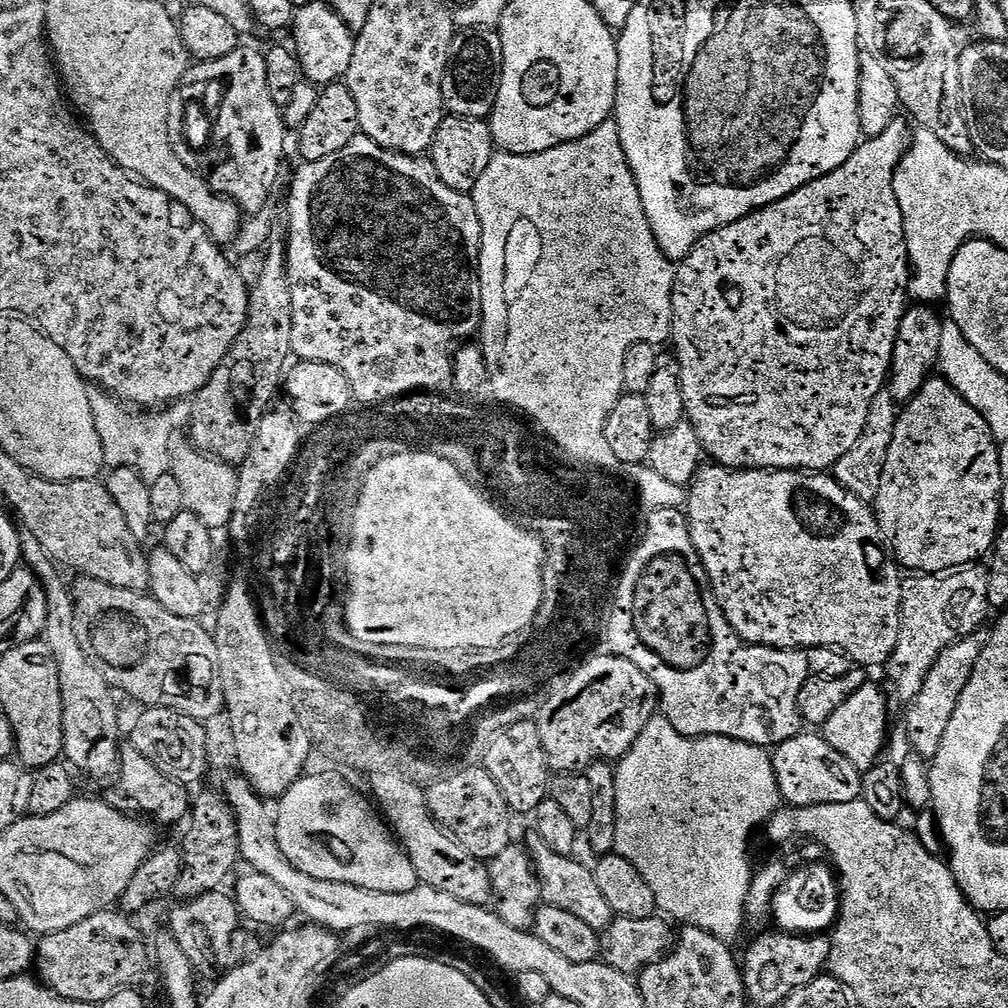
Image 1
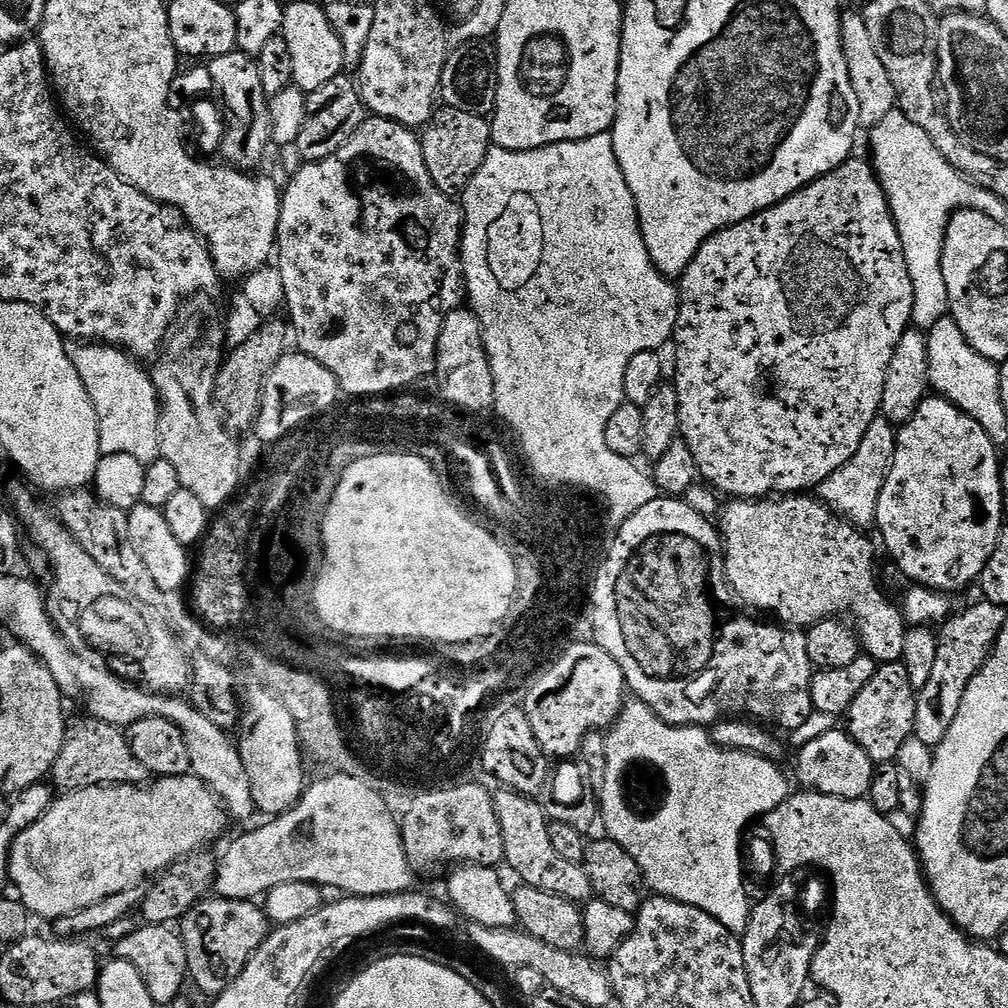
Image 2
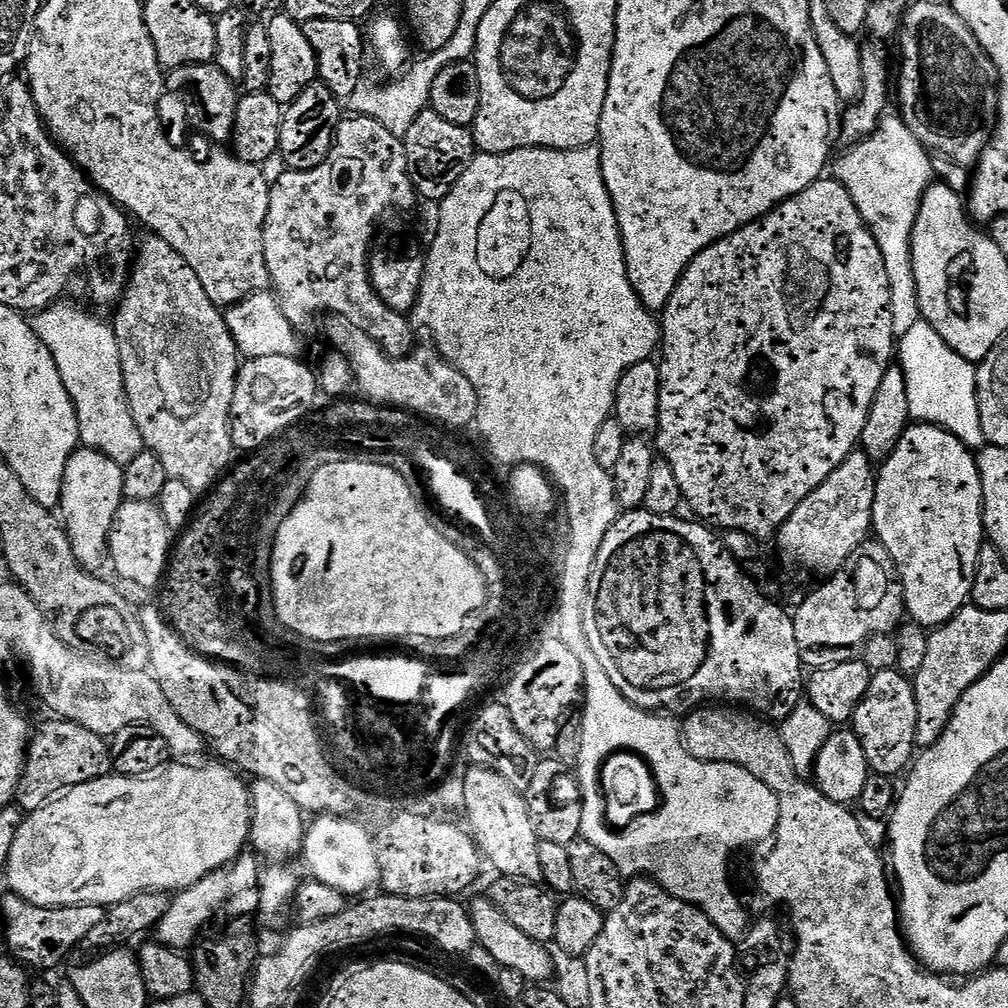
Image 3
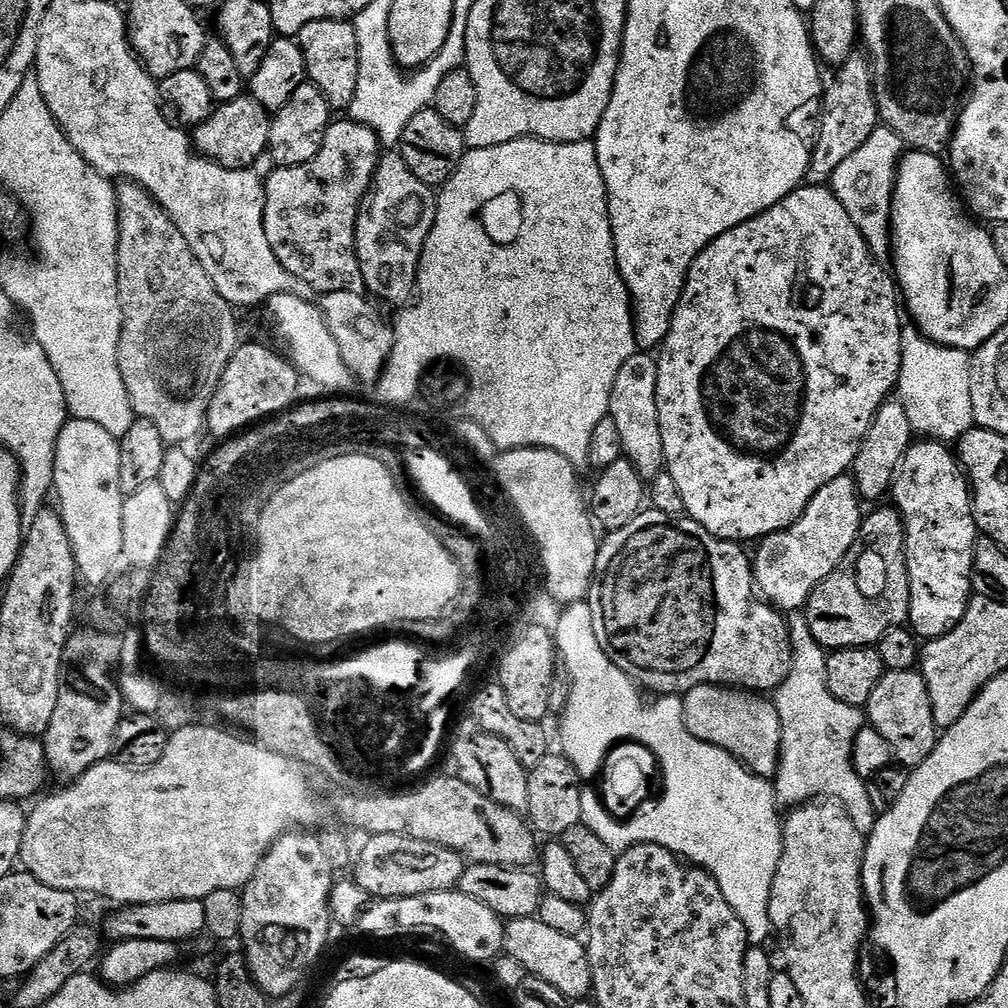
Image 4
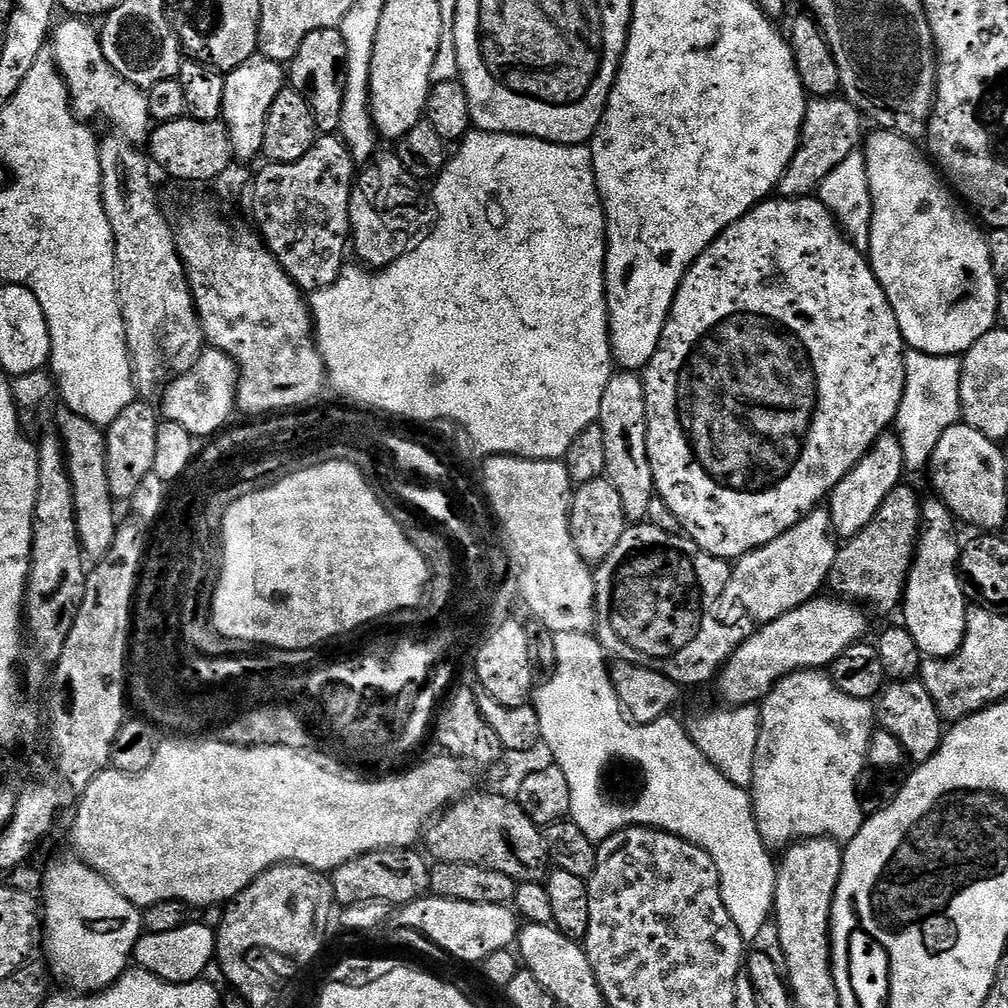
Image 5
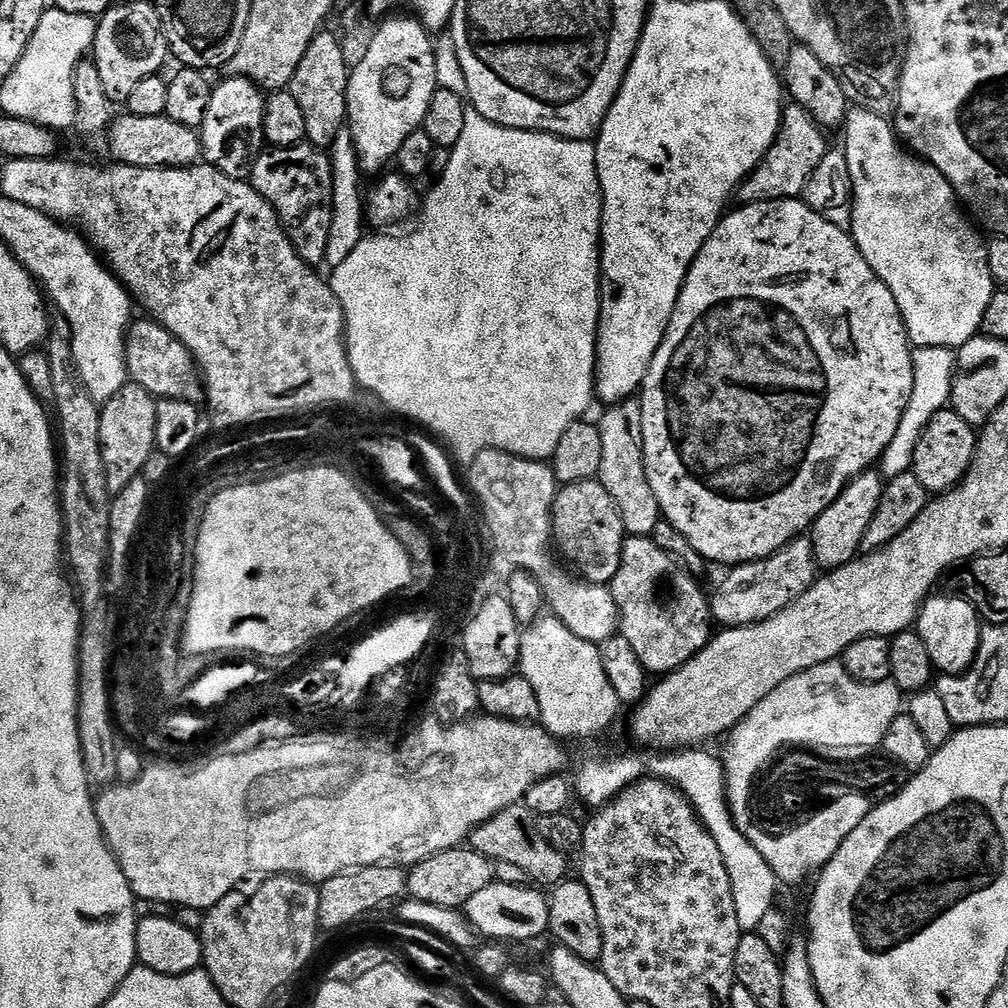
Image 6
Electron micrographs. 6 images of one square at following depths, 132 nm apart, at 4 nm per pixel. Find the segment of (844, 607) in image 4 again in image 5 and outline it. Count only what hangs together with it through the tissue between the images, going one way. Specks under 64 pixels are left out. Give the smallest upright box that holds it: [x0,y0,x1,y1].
[827,482,922,612]

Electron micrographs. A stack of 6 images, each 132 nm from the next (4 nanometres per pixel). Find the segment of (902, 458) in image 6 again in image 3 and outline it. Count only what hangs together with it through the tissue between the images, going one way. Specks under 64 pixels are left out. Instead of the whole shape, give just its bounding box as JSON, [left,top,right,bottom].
[898,320,984,446]

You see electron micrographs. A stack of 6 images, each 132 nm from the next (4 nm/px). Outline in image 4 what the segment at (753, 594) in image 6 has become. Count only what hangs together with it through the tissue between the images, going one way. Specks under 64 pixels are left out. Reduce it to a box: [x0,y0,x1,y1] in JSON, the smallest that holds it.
[751,475,862,613]

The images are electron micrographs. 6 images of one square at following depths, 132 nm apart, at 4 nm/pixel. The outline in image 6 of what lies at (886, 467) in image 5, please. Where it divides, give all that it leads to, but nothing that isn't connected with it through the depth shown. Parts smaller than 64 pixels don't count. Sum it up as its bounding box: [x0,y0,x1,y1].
[810,470,885,569]

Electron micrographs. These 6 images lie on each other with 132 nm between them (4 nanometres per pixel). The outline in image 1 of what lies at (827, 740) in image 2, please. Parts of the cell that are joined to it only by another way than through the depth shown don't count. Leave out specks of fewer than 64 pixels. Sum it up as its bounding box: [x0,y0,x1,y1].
[770,734,861,808]

